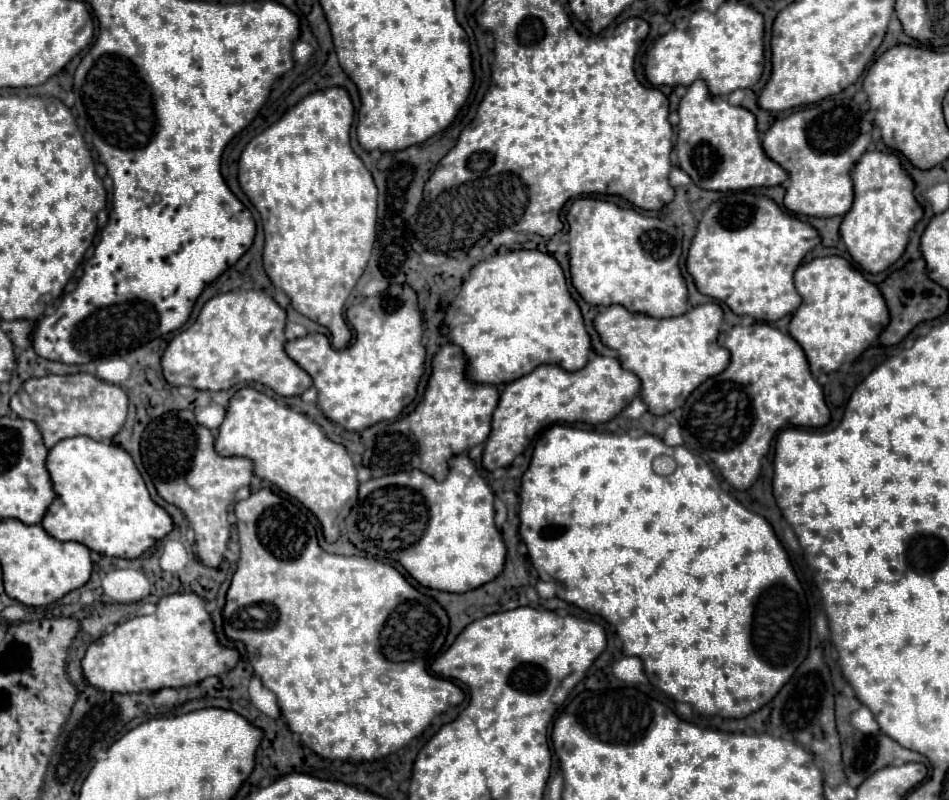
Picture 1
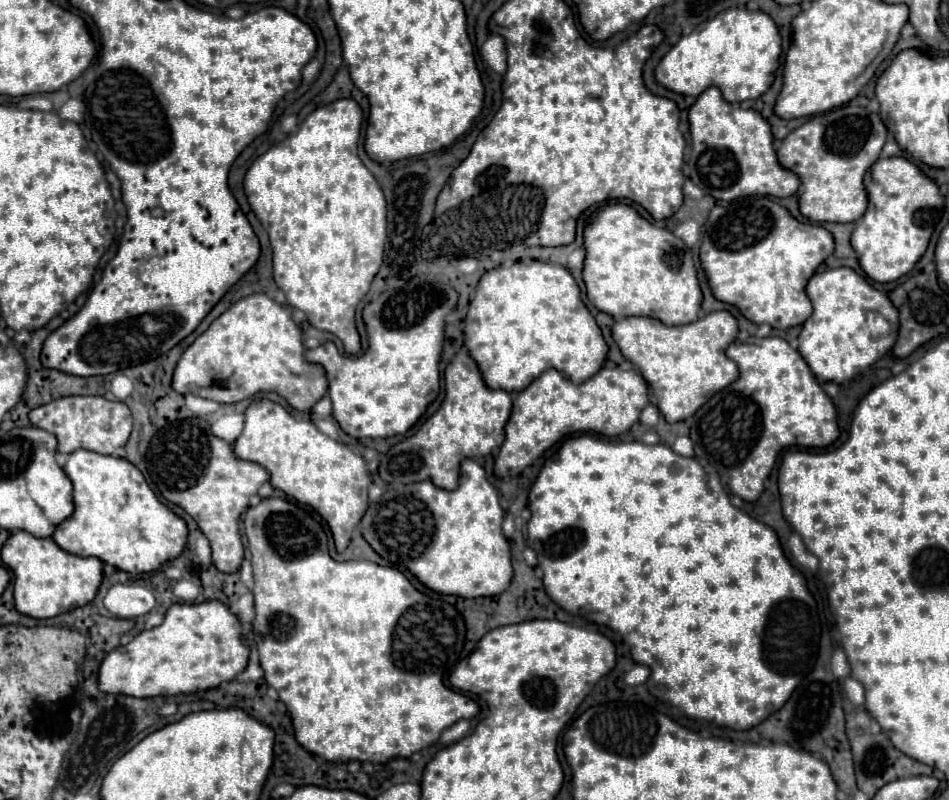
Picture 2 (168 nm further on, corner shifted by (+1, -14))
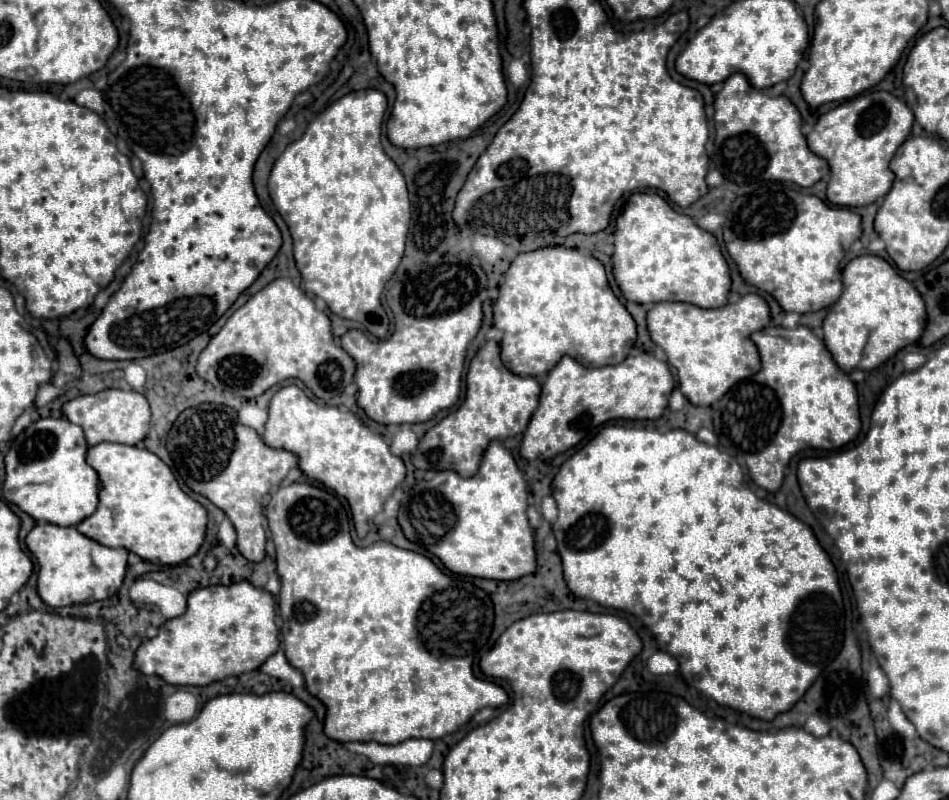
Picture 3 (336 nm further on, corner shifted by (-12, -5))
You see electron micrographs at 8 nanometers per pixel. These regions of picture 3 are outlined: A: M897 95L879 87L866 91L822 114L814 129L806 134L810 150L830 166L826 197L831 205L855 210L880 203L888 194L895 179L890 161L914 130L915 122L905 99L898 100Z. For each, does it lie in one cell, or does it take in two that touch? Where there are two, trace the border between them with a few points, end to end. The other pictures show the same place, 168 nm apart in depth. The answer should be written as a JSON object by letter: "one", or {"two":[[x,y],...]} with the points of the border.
{"A":"one"}

